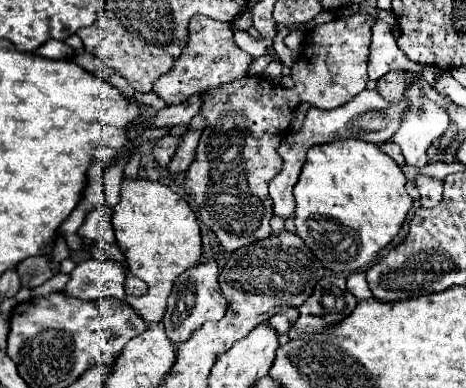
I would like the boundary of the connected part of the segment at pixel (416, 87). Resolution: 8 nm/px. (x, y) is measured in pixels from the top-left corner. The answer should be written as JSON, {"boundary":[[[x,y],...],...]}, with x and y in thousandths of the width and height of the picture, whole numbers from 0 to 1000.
{"boundary":[[[897,201],[876,206],[876,222],[867,232],[867,253],[888,253],[888,284],[871,284],[871,304],[863,304],[863,325],[854,325],[854,335],[845,340],[841,366],[850,366],[858,376],[867,407],[871,407],[871,423],[880,423],[888,433],[910,433],[918,423],[914,387],[948,351],[948,340],[966,320],[966,304],[948,273],[931,268],[927,258],[918,258],[910,247],[906,222],[897,216]]]}

